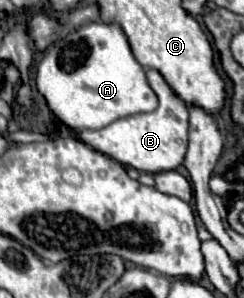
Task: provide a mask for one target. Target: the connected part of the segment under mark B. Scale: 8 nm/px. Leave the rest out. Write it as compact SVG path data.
M150 69L148 83L154 89L154 93L160 99L160 105L152 113L140 113L132 117L118 119L104 127L102 131L82 131L80 139L94 147L96 151L102 151L104 155L110 155L122 165L130 165L138 171L146 173L160 173L160 171L172 171L178 169L184 161L186 147L188 147L188 107L178 95L172 91L172 87L164 81L164 77Z

